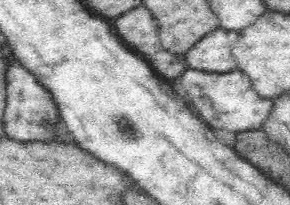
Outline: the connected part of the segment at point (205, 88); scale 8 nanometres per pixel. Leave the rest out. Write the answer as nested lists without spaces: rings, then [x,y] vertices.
[[[188,68],[181,74],[178,87],[195,113],[214,130],[226,128],[240,133],[246,130],[261,129],[273,108],[274,99],[261,98],[253,90],[250,78],[239,69],[226,73],[213,73]]]

